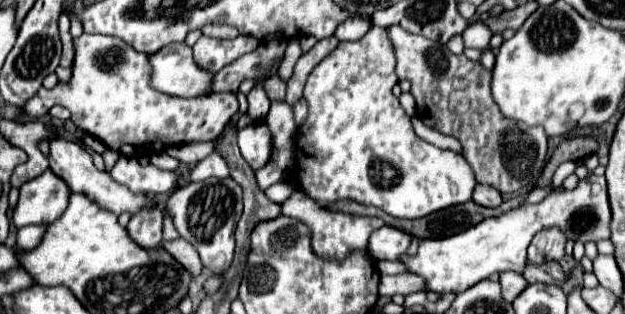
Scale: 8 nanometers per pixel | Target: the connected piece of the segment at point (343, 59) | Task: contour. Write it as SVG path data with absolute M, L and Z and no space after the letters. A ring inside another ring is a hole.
M372 25L362 39L338 43L338 47L308 75L304 87L308 119L300 127L296 139L296 177L300 181L300 189L308 197L316 199L320 207L340 199L352 199L386 209L386 213L396 219L420 219L472 199L476 179L466 159L456 151L438 149L416 137L410 117L392 95L392 87L398 83L394 63L394 51L386 29Z

